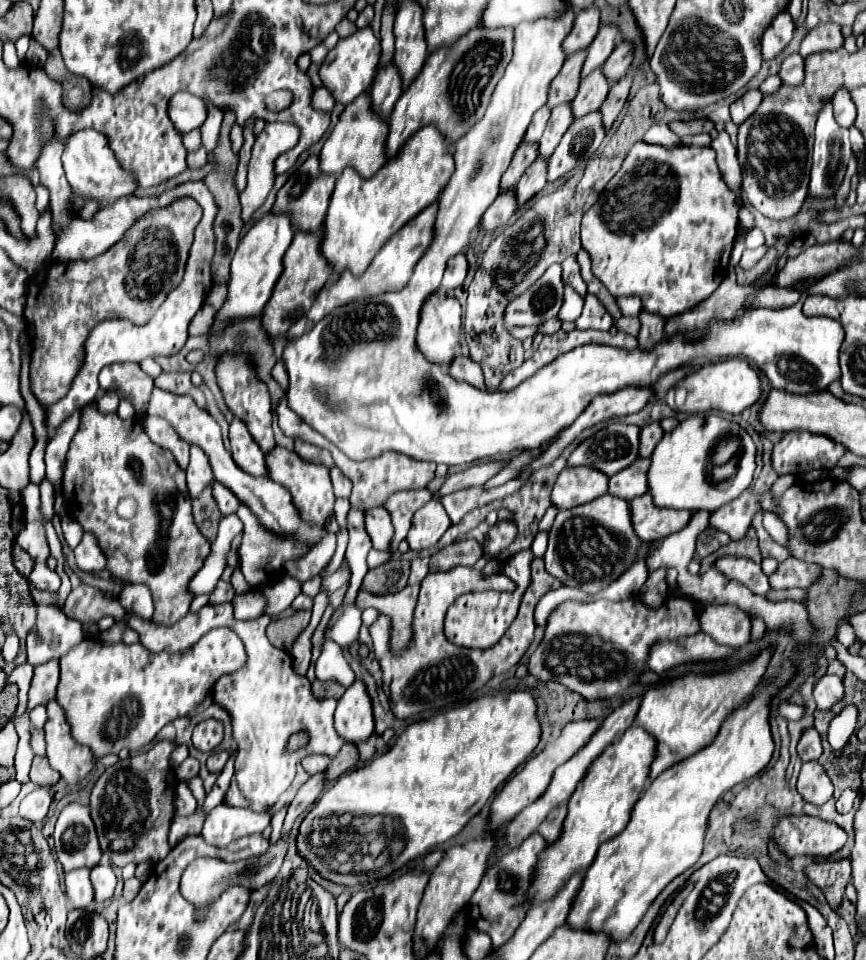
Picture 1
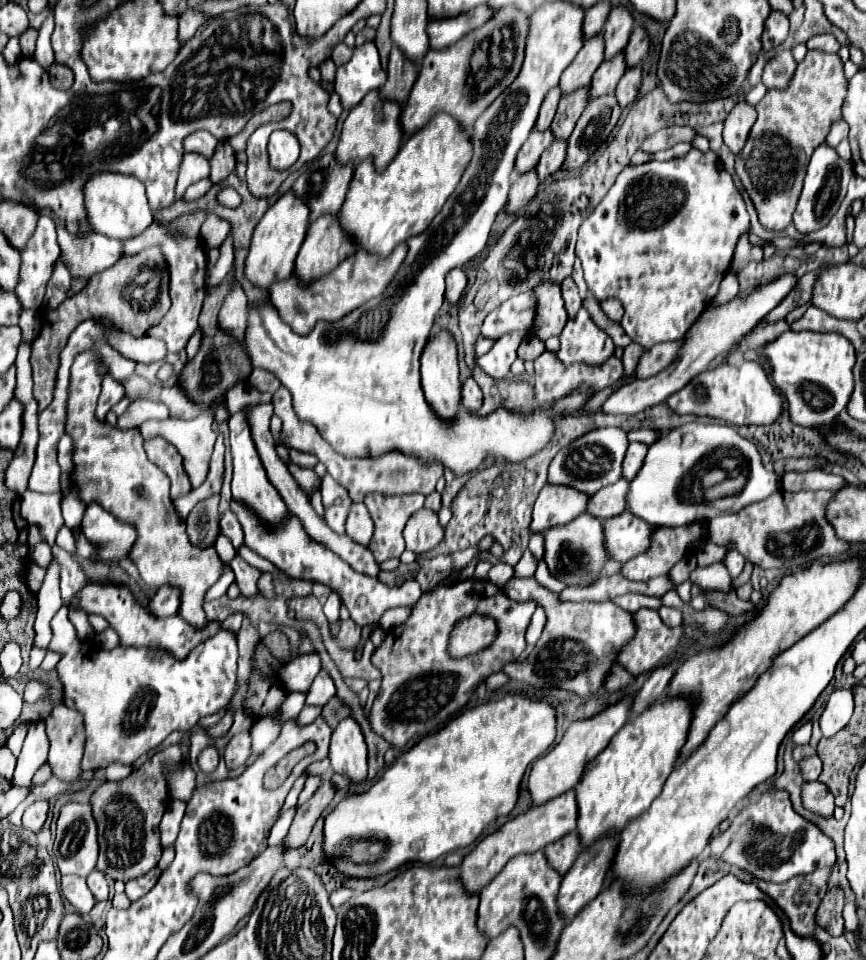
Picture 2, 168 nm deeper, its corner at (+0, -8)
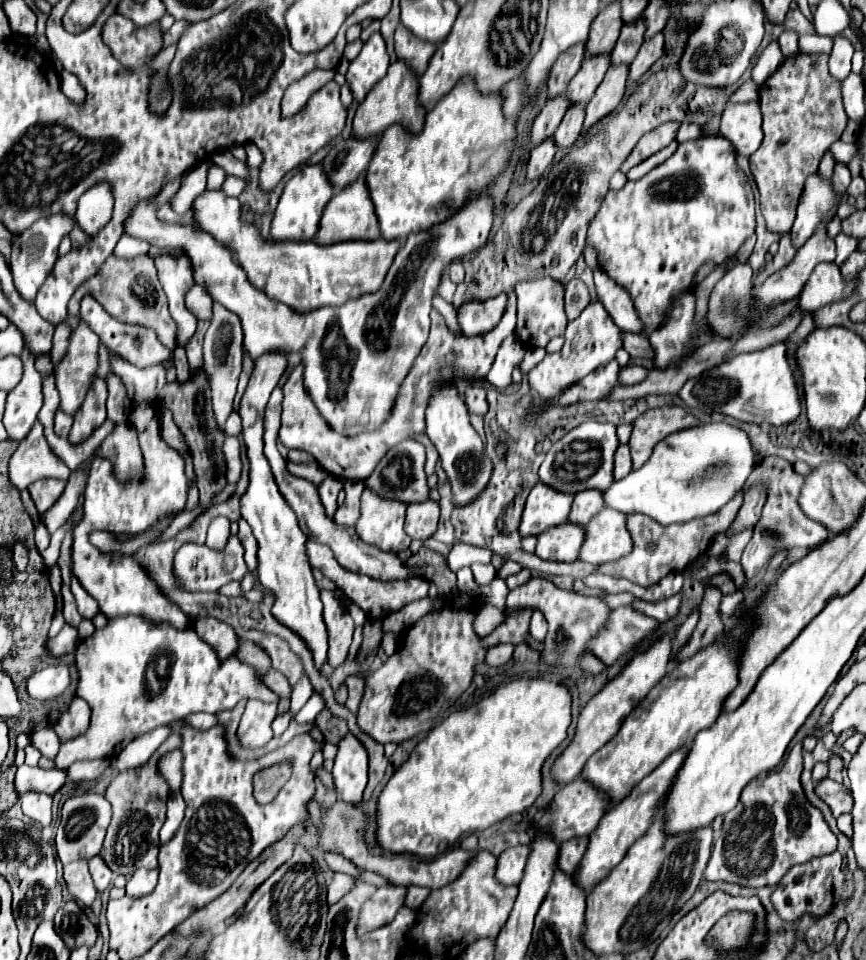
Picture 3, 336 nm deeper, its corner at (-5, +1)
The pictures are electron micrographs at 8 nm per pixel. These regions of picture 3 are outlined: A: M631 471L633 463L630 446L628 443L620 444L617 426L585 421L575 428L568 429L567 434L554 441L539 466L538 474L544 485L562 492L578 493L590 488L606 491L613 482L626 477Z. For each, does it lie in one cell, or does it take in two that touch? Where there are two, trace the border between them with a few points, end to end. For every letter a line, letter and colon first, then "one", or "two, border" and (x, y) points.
A: two, border (621, 445), (613, 458), (613, 475), (615, 480)

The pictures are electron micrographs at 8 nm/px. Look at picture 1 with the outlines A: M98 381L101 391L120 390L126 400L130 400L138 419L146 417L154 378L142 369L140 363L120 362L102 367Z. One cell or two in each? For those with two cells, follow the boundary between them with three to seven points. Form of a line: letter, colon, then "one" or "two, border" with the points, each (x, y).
A: one

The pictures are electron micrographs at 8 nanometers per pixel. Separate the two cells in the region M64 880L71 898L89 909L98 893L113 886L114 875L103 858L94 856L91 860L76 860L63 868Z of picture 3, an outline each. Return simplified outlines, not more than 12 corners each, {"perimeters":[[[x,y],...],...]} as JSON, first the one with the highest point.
{"perimeters":[[[100,855],[87,862],[98,893],[113,886],[114,875]],[[87,861],[63,868],[71,898],[89,909],[97,898]]]}

